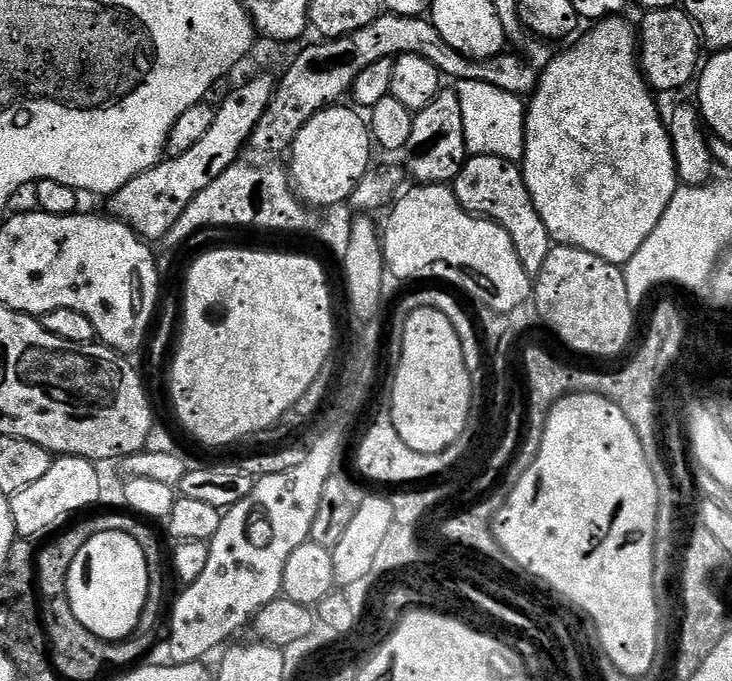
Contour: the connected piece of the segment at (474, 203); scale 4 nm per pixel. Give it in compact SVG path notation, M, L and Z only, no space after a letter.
M469 155L455 178L454 191L458 202L467 212L494 221L502 226L502 230L506 230L506 234L510 234L518 262L522 262L522 270L526 270L528 276L534 278L540 273L542 265L546 263L546 254L550 254L554 247L554 241L546 230L546 222L538 218L538 210L530 198L530 190L517 161L497 156Z

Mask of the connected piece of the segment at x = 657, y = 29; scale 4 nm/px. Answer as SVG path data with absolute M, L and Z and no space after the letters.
M679 7L649 11L645 16L648 17L638 24L638 59L645 80L657 93L676 92L691 80L693 83L702 64L702 37L695 20Z

